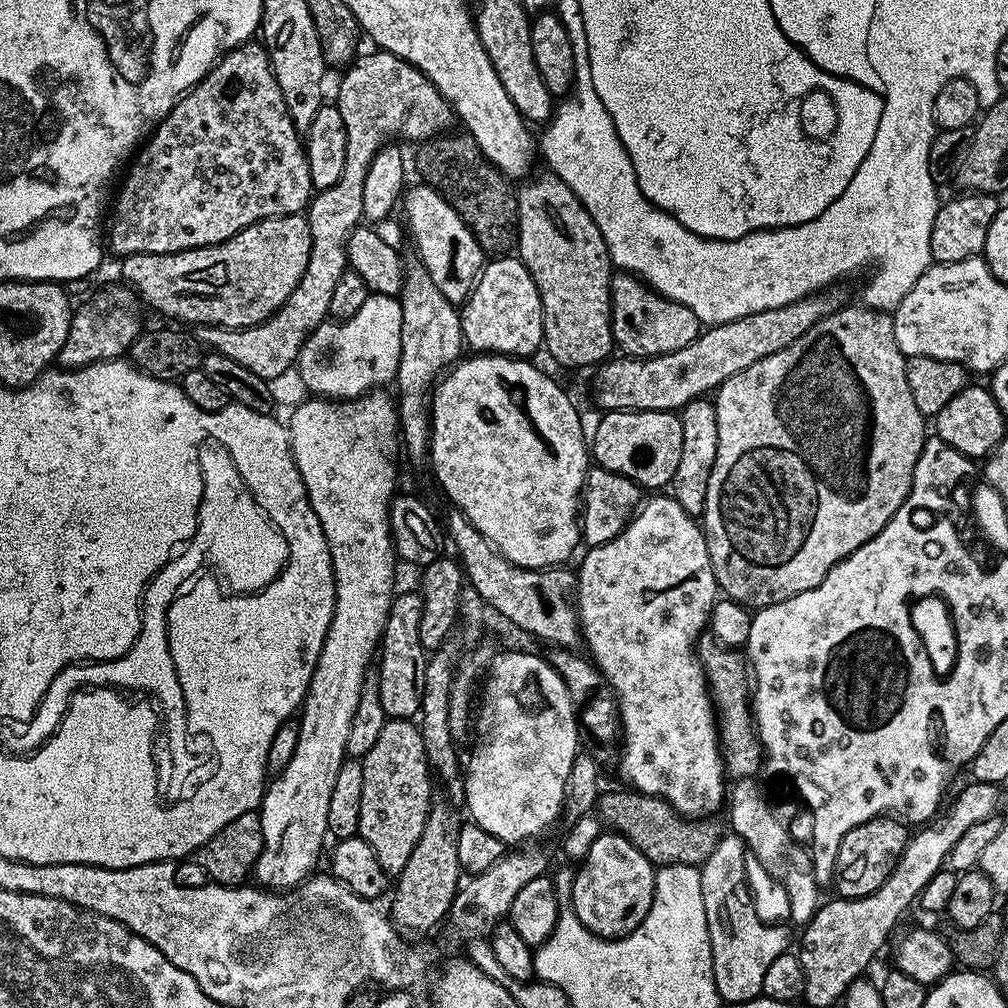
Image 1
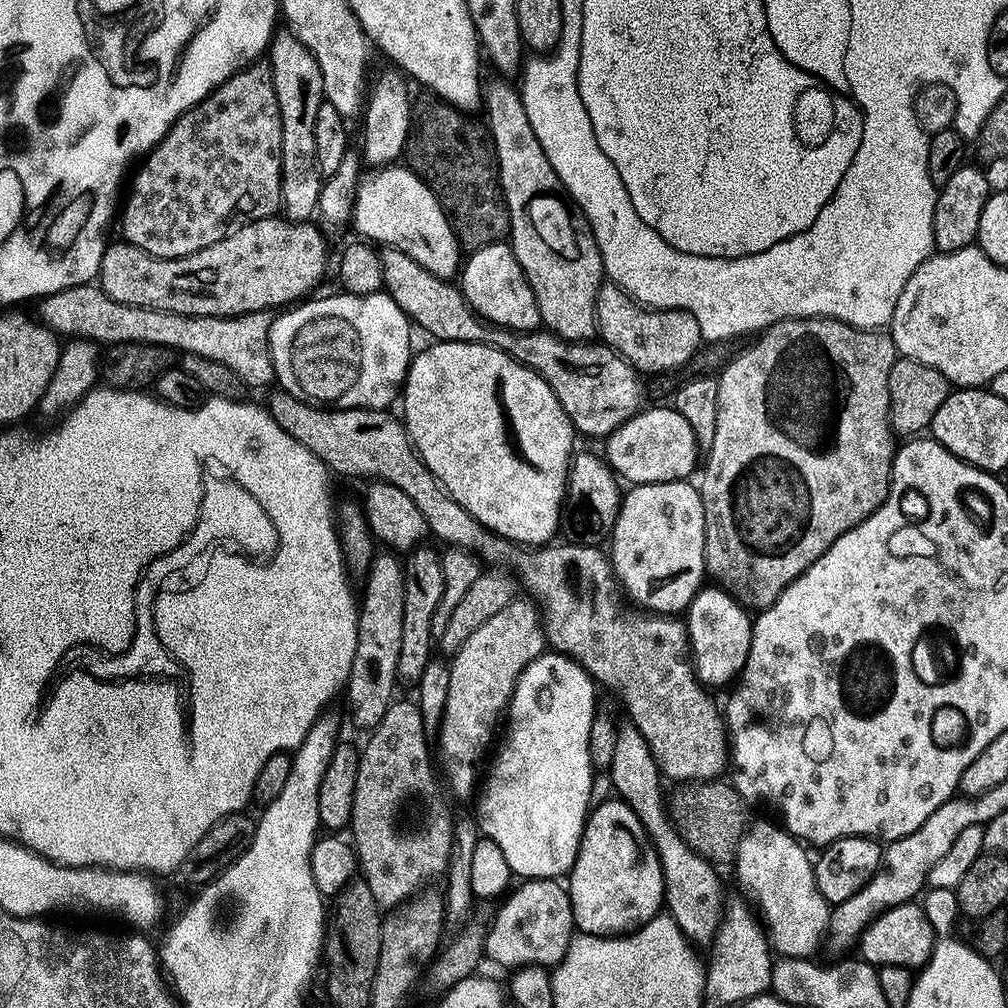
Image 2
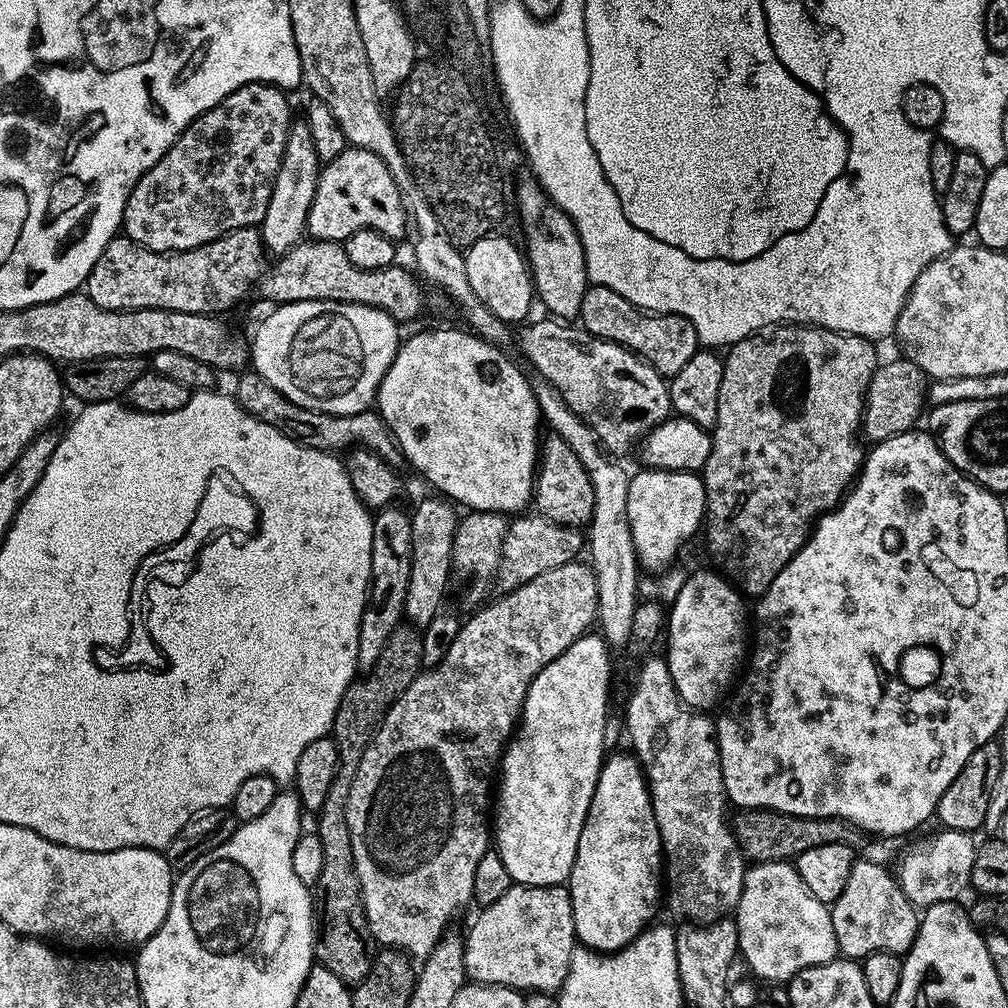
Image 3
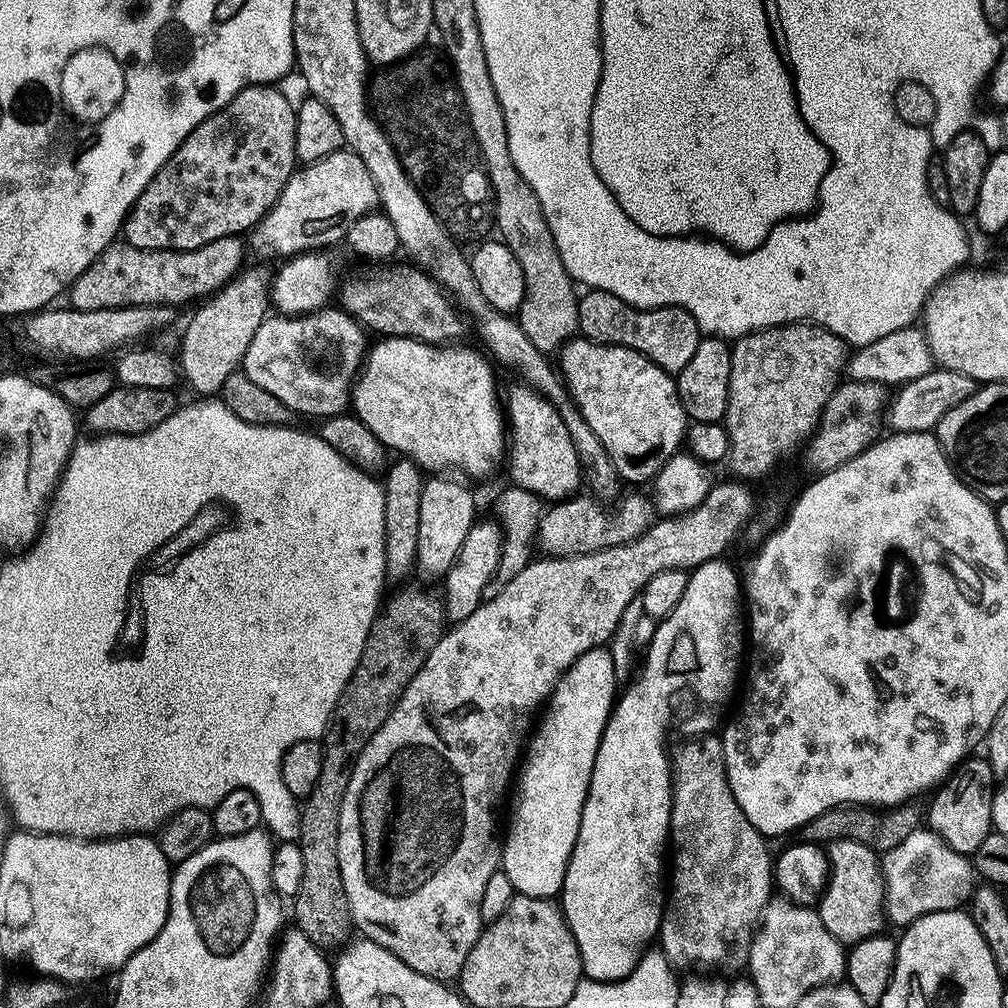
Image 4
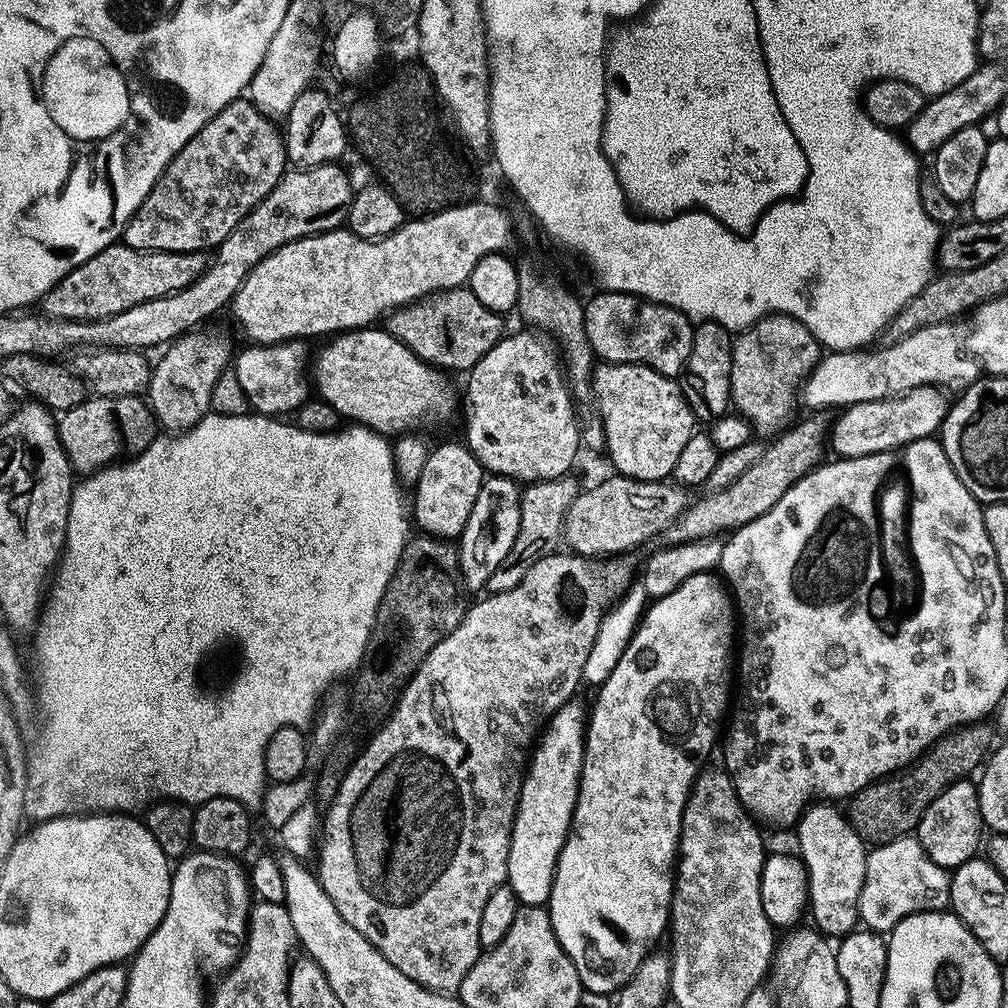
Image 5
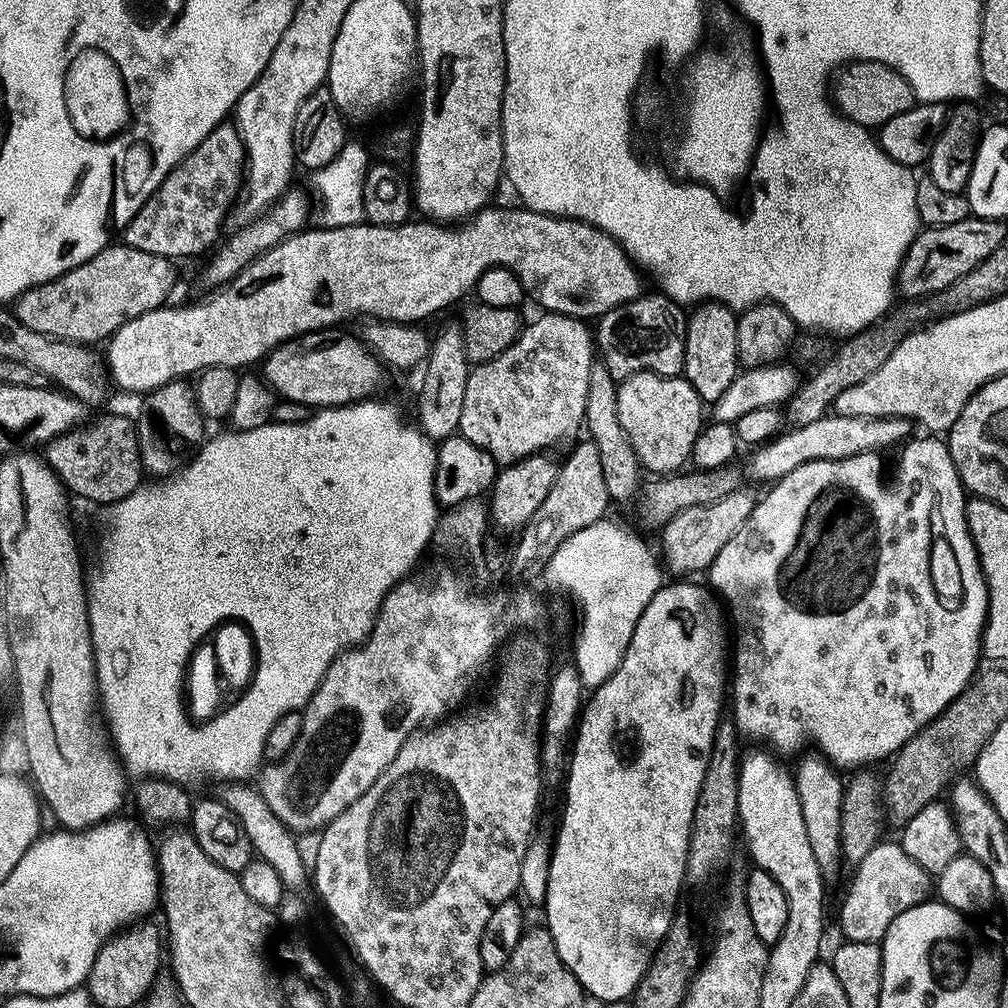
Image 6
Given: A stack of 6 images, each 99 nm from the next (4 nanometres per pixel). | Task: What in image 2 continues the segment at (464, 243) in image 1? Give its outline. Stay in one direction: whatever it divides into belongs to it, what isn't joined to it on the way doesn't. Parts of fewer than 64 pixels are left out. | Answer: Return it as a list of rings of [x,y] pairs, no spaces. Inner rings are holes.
[[[407,166],[392,167],[372,170],[368,177],[365,175],[359,181],[351,227],[356,227],[364,235],[361,237],[380,246],[402,250],[414,258],[418,266],[430,270],[430,274],[451,281],[462,268],[462,249],[456,239],[456,232],[452,229],[451,220],[438,198],[429,190],[426,182],[418,178],[416,172]]]

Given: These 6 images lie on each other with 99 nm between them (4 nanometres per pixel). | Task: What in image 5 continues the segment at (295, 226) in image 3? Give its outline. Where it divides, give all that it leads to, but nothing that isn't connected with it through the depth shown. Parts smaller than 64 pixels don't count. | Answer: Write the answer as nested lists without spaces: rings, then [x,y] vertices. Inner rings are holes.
[[[193,330],[187,332],[185,336],[179,336],[177,340],[171,341],[163,349],[164,357],[160,361],[155,361],[152,369],[152,376],[148,379],[146,389],[146,399],[148,407],[156,415],[157,425],[161,429],[172,434],[179,434],[188,431],[195,426],[203,416],[209,415],[212,406],[212,395],[214,394],[214,382],[222,378],[224,372],[229,371],[234,360],[234,349],[228,340],[223,340],[220,336],[215,336],[212,332],[205,330]]]

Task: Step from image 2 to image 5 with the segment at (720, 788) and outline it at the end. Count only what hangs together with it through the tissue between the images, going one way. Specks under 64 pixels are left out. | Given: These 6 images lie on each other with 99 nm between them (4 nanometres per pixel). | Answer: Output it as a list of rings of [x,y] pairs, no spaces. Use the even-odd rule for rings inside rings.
[[[986,722],[961,725],[936,741],[908,768],[868,784],[849,799],[846,817],[856,833],[869,845],[888,844],[915,831],[926,807],[954,781],[969,777],[991,749],[993,727]]]

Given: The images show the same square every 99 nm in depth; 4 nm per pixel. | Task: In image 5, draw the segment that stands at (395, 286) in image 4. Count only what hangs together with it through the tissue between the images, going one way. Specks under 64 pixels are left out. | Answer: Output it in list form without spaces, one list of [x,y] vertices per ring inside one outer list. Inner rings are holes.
[[[461,286],[431,292],[404,308],[395,308],[386,317],[386,330],[398,338],[398,342],[405,344],[419,360],[449,373],[464,374],[505,335],[504,320],[501,313],[486,310],[486,306],[474,298],[467,286]]]

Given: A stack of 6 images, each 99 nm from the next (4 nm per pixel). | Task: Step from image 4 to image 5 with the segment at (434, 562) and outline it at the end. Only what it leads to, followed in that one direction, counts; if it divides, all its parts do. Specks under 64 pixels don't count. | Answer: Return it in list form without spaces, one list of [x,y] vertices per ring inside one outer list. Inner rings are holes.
[[[467,443],[440,444],[431,449],[426,458],[426,466],[422,466],[422,474],[418,474],[414,491],[416,497],[410,500],[410,516],[421,533],[439,536],[442,540],[455,541],[466,526],[466,518],[470,518],[470,509],[474,506],[474,498],[478,498],[478,490],[482,490],[486,473],[480,459],[468,449]]]

